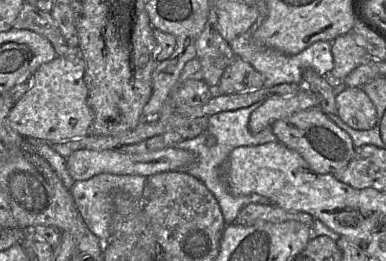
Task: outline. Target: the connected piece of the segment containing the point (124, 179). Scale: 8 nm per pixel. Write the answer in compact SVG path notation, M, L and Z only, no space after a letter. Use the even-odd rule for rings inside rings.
M99 173L86 180L74 181L71 194L87 227L102 242L106 242L109 241L115 215L114 193L125 192L137 200L142 200L148 179L148 177L136 174Z

